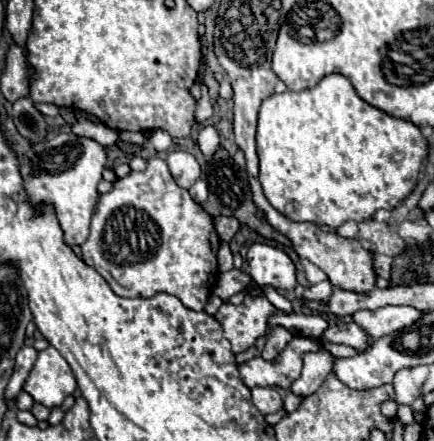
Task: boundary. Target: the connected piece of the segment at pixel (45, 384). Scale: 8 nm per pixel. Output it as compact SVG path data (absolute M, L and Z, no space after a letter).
M47 347L39 353L23 389L33 397L35 403L51 409L61 405L63 399L77 389L77 383L61 353L55 347Z

